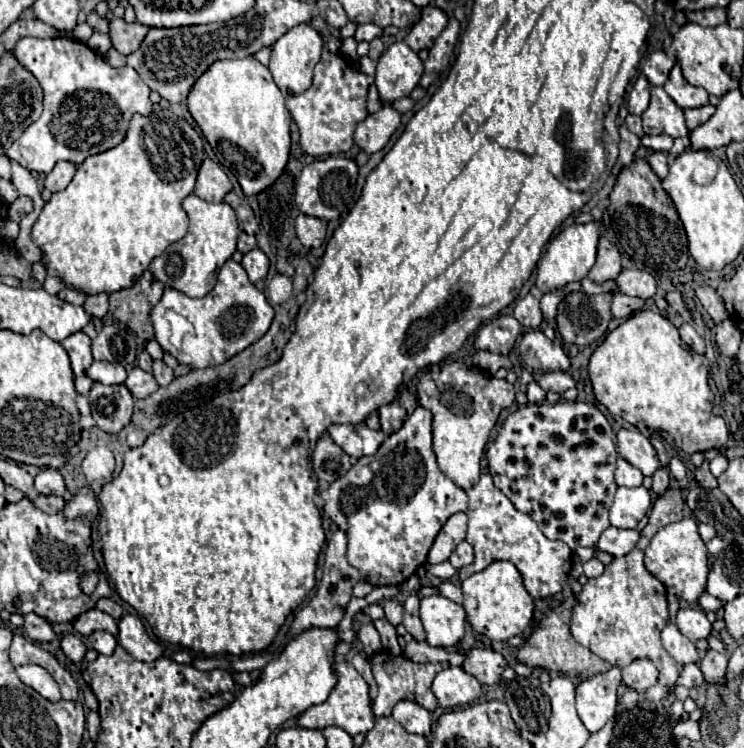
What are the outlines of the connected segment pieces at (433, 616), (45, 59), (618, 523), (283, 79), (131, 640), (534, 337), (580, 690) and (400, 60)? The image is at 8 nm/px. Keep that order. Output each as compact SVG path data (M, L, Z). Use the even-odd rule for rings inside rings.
M432 594L420 600L420 620L430 646L454 648L464 636L466 612L452 600Z
M24 38L14 48L14 56L18 64L22 64L26 70L34 74L34 78L40 82L44 92L44 112L42 116L28 126L28 130L12 144L8 150L8 158L16 160L26 170L44 172L48 174L56 162L66 160L76 166L80 166L88 156L106 152L110 148L116 148L128 132L130 118L138 112L142 116L152 114L152 102L150 102L150 88L140 80L138 72L134 68L112 68L104 62L102 56L94 54L86 44L70 38Z
M620 486L610 508L610 522L616 528L636 528L650 506L652 506L650 494L644 486L638 488Z
M298 24L296 28L292 28L290 32L286 32L274 46L272 46L272 58L268 64L268 70L274 76L274 82L278 84L278 88L286 94L286 92L294 92L300 94L304 90L308 90L312 86L312 74L314 74L314 66L320 62L322 56L322 48L324 48L324 40L322 36L310 26L310 24Z
M124 614L118 622L118 642L120 646L124 646L136 660L142 662L152 662L158 660L160 656L164 656L164 646L154 642L146 630L144 624L140 622L138 616L132 614Z
M540 330L526 332L520 342L520 358L534 370L570 370L570 358L556 342L548 340Z
M610 668L606 674L584 680L576 688L576 708L582 724L590 732L598 732L616 714L616 688L620 686L620 668Z
M394 42L378 60L376 66L376 88L382 102L394 102L410 96L418 86L424 64L418 54L404 42Z

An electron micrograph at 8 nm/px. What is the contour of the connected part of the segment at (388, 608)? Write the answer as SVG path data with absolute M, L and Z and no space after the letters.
M386 600L382 604L384 608L384 614L386 614L386 620L392 624L392 626L398 626L402 622L402 604L396 602L396 600Z

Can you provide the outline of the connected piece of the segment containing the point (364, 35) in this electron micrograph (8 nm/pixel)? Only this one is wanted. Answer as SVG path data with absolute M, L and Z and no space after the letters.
M360 24L356 34L354 34L354 38L356 38L356 42L370 42L370 40L374 40L380 34L382 34L382 30L378 26L374 26L374 24Z

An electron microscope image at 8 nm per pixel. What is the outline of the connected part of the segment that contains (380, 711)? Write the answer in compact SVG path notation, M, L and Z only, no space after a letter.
M378 652L370 658L370 666L372 666L372 674L374 674L374 680L378 684L378 694L374 698L374 704L372 704L372 712L374 716L390 716L392 708L396 702L400 700L414 700L418 702L420 706L424 706L426 710L434 710L436 708L436 698L430 690L430 684L434 680L434 676L438 672L442 672L444 668L448 668L450 664L448 662L440 662L440 664L416 664L404 656L392 656L388 652Z

